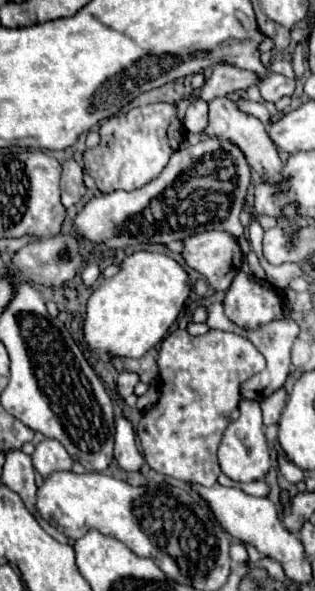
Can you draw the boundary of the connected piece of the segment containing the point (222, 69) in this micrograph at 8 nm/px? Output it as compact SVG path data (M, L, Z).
M216 65L212 77L204 83L200 91L200 99L212 101L216 97L224 97L234 91L246 91L252 85L260 85L260 77L254 71L242 71L232 65Z

